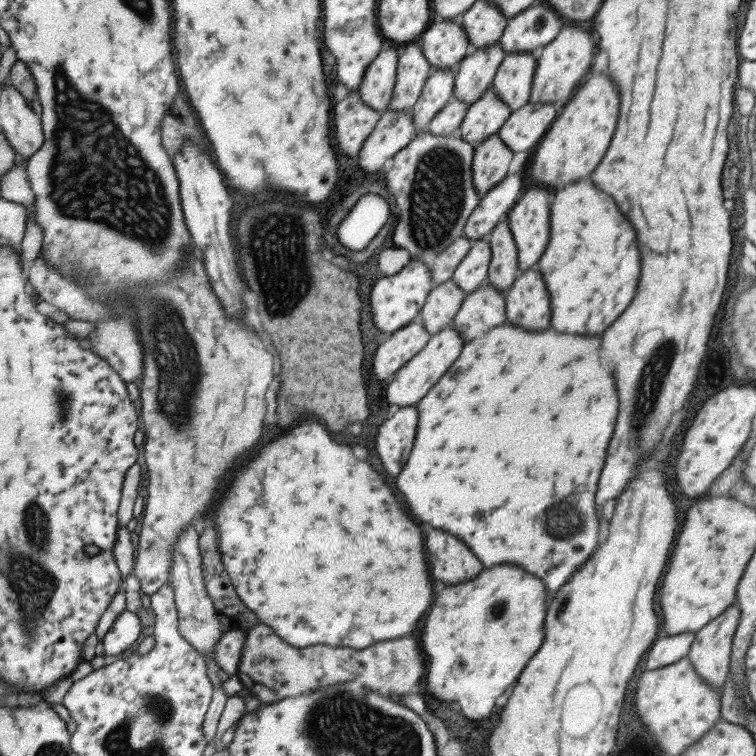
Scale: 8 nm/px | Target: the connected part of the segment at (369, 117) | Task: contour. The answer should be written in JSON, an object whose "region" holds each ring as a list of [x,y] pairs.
{"region":[[[357,90],[350,91],[347,97],[337,101],[333,106],[333,138],[337,142],[339,152],[355,156],[380,115],[380,111],[363,104]]]}

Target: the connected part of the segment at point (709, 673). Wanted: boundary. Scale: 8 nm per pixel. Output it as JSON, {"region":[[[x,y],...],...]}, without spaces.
{"region":[[[732,604],[703,628],[694,633],[687,659],[691,661],[695,673],[722,693],[727,679],[730,662],[732,638],[739,620],[739,608]]]}

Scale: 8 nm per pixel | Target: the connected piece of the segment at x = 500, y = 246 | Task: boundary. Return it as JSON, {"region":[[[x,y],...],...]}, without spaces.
{"region":[[[506,221],[497,222],[486,240],[490,247],[487,278],[497,290],[503,292],[520,274],[516,261],[516,247]]]}

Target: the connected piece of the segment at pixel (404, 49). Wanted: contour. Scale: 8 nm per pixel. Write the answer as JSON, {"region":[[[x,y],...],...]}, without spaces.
{"region":[[[418,41],[399,47],[393,94],[386,109],[410,110],[419,98],[430,71]]]}

